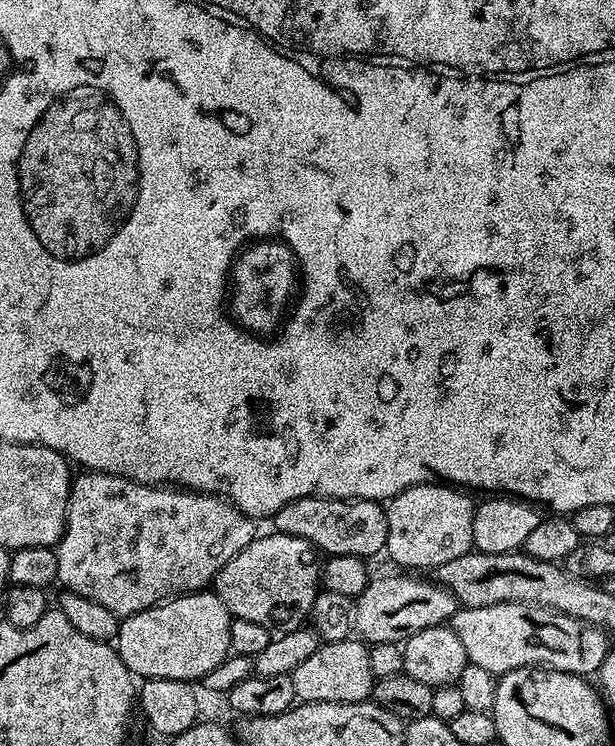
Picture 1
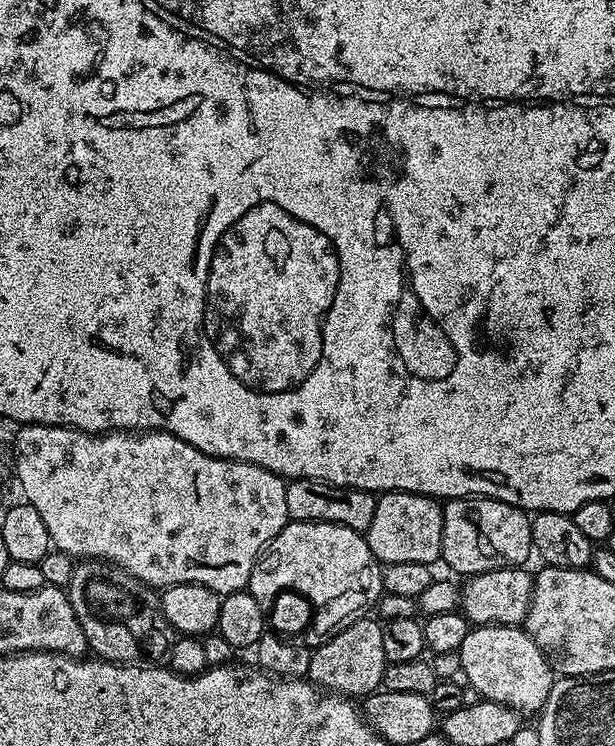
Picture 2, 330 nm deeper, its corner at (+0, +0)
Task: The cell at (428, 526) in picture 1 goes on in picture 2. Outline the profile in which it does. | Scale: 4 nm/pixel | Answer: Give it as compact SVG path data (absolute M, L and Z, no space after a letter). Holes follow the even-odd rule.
M385 492L377 499L374 518L366 533L370 550L384 566L394 562L435 565L442 550L443 517L444 509L439 499L417 492Z

